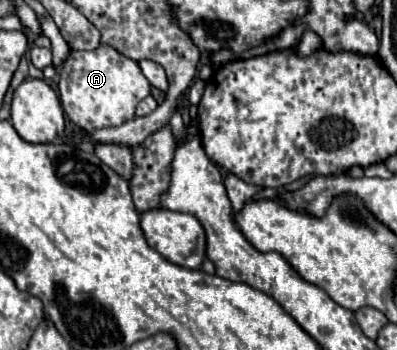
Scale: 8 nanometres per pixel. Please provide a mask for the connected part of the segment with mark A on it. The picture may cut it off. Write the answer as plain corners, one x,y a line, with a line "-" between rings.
101,44
95,50
71,50
59,74
61,106
71,122
81,126
85,132
121,126
135,118
135,108
145,96
149,96
149,90
151,84
143,76
139,64
107,44

